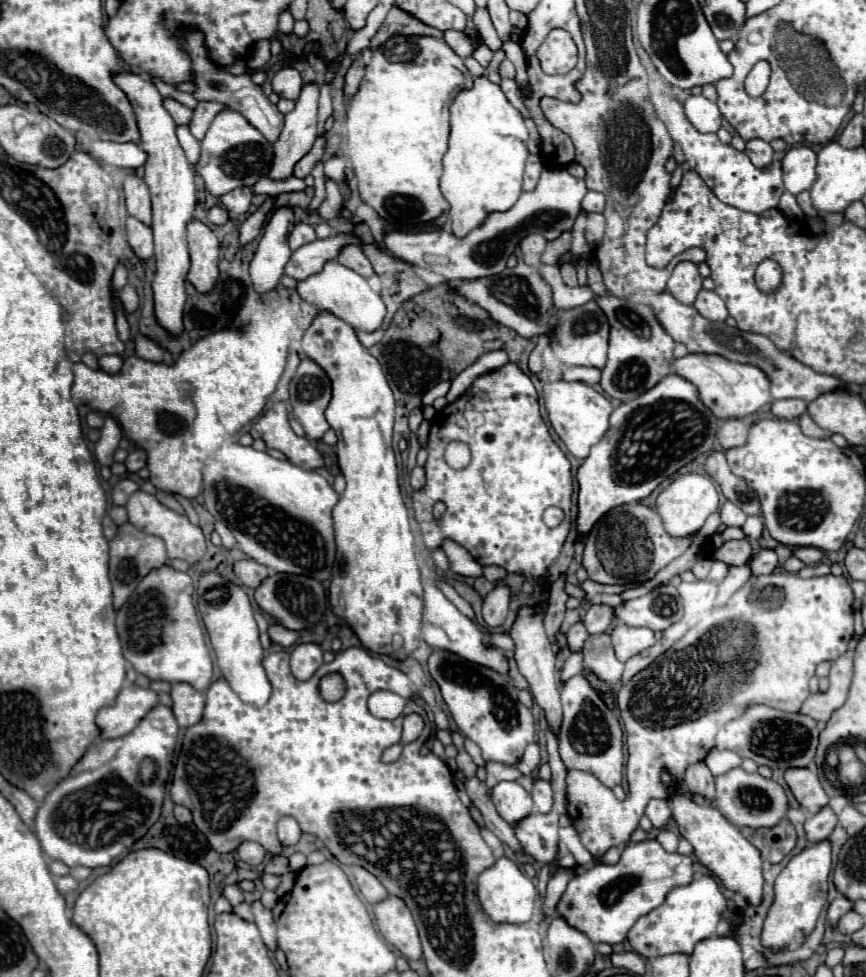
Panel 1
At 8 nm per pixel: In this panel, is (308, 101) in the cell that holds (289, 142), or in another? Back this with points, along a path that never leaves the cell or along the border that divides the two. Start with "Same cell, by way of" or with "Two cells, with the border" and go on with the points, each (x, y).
Same cell, by way of (292, 139)

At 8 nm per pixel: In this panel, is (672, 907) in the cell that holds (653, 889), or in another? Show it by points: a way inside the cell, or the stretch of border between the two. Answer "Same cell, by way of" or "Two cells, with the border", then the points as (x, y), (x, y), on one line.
Two cells, with the border (627, 940), (628, 931), (642, 915), (650, 913), (652, 909), (661, 905), (666, 895), (674, 887), (691, 883), (695, 876)

